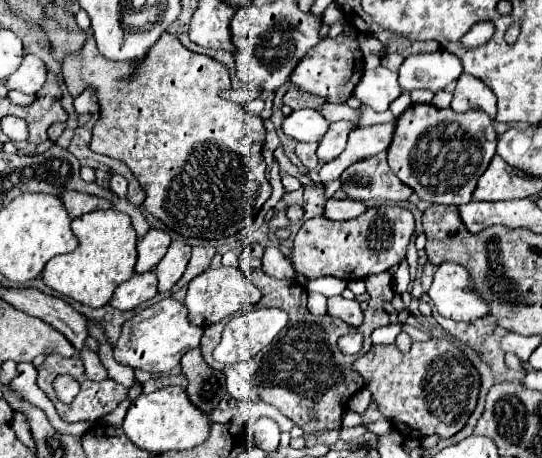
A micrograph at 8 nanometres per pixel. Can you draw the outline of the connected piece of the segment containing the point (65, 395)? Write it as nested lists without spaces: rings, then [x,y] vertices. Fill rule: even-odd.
[[[60,375],[53,381],[53,387],[55,389],[58,399],[65,403],[70,404],[75,396],[80,391],[80,384],[74,379],[60,379]],[[60,382],[65,385],[65,387],[60,387]]]

